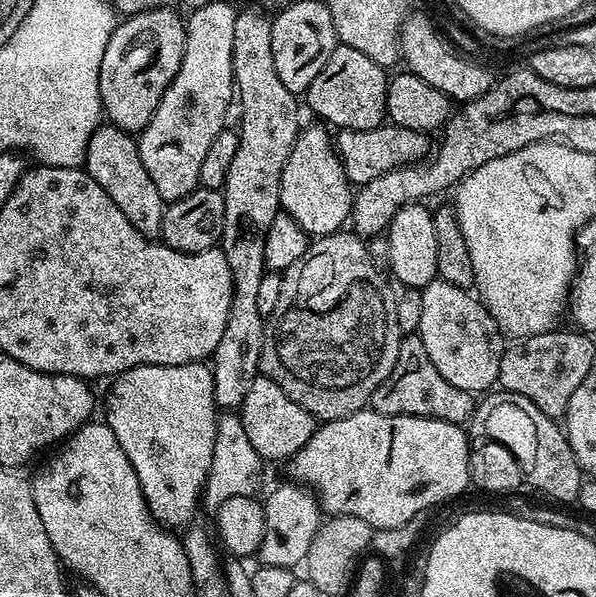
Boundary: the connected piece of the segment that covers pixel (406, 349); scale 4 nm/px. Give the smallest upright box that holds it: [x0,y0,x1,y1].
[371,333,475,424]

